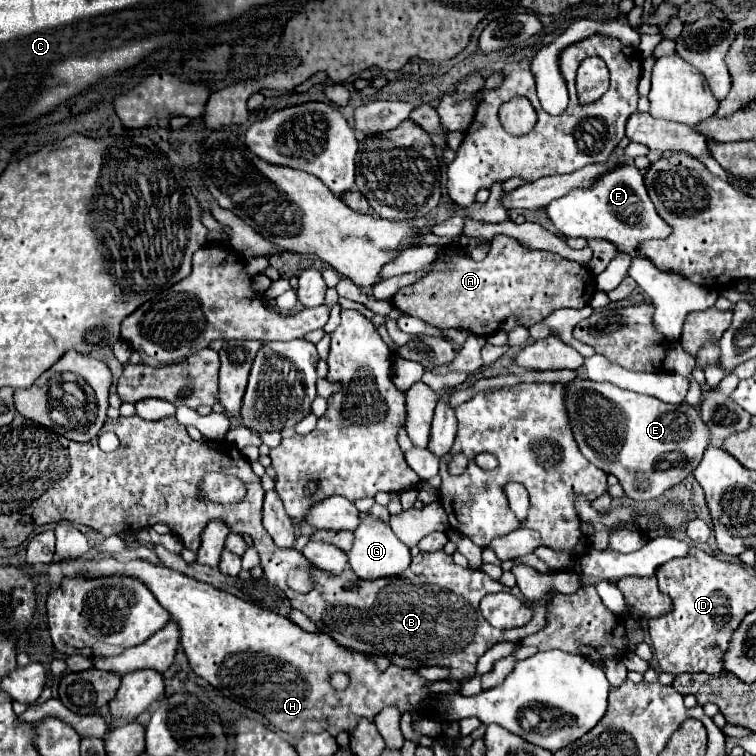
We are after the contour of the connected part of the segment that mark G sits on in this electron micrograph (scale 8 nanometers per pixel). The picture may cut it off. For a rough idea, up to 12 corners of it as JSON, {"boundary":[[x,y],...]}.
{"boundary":[[366,517],[348,563],[360,579],[402,573],[410,549],[390,525]]}

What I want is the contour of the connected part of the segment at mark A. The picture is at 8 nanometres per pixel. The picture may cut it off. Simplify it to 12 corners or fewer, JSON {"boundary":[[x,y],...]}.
{"boundary":[[506,235],[444,247],[394,307],[490,337],[586,307],[594,275]]}

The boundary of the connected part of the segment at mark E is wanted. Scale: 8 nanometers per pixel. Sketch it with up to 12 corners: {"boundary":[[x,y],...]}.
{"boundary":[[568,383],[582,455],[634,501],[700,465],[696,407]]}

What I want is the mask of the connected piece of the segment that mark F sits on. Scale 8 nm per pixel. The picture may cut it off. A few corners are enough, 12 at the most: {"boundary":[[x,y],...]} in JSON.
{"boundary":[[634,165],[574,189],[546,213],[566,237],[630,257],[672,227]]}

